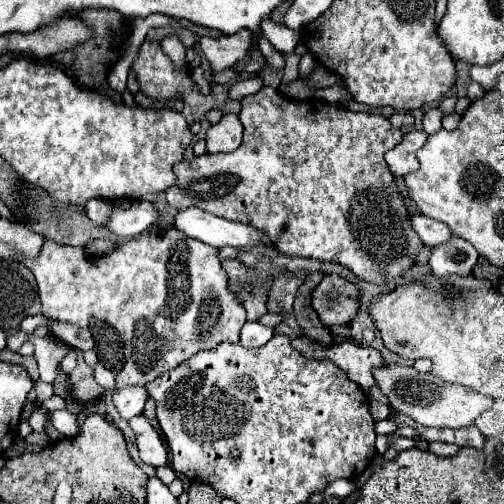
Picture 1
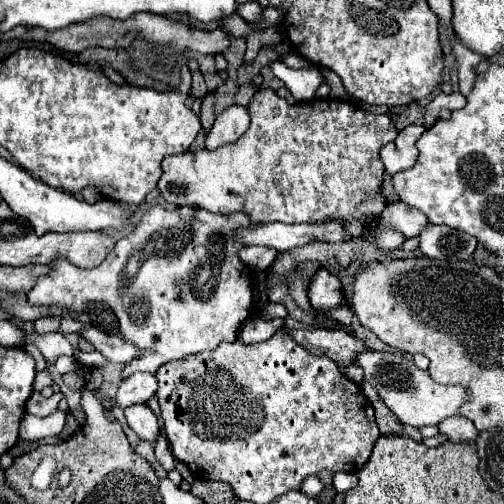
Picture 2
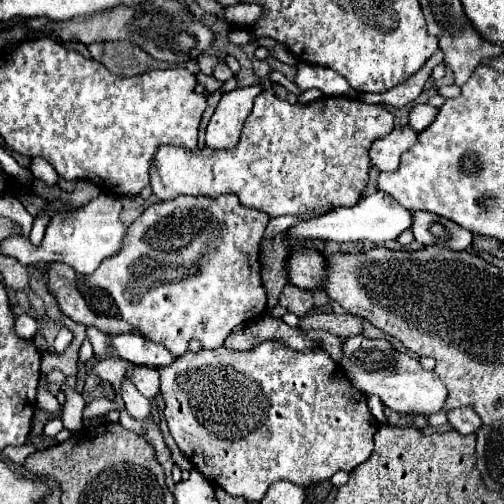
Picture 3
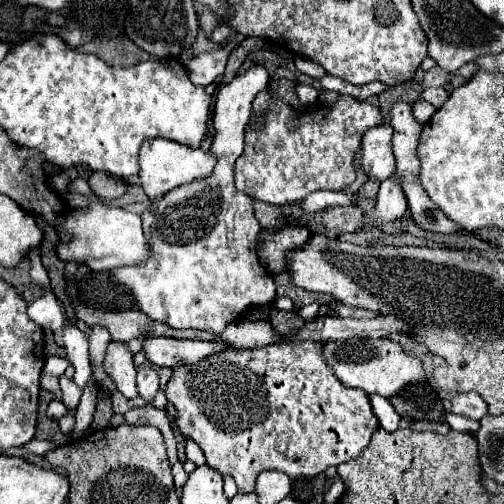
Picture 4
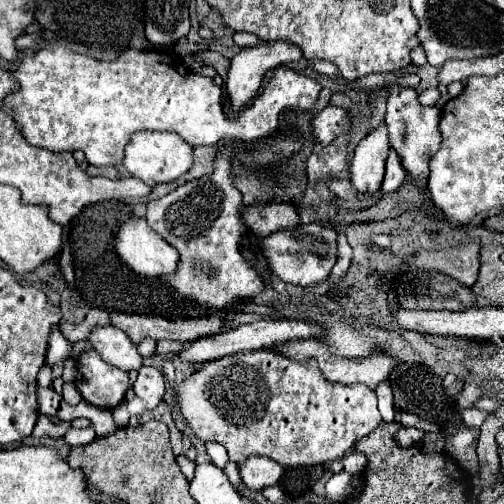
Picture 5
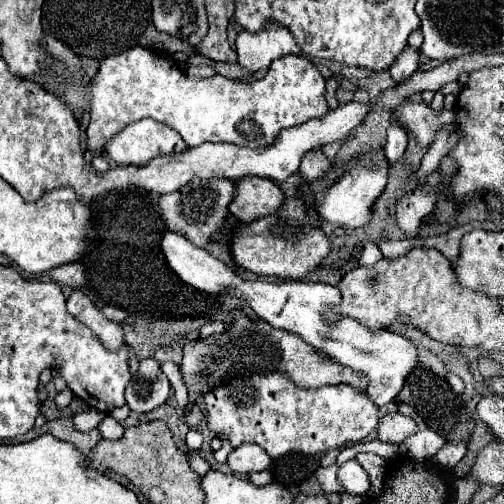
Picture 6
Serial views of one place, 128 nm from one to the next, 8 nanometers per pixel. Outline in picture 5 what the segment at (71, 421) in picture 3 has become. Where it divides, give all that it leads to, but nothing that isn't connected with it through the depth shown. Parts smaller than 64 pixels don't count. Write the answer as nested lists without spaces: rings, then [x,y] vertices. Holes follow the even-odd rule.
[[[66,382],[66,384],[64,384],[62,398],[64,398],[68,404],[78,404],[78,402],[82,402],[82,396],[80,396],[80,392],[78,392],[78,388],[76,388],[74,382]]]

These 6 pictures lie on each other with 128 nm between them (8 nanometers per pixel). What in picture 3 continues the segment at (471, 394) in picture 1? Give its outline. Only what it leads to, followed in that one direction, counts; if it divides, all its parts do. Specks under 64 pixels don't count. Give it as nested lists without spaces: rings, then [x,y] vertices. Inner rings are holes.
[[[352,336],[344,344],[344,358],[340,368],[364,394],[376,394],[388,408],[398,414],[412,416],[432,416],[444,408],[448,390],[444,382],[434,376],[434,372],[422,370],[418,358],[396,352],[386,340],[368,340],[364,336]]]

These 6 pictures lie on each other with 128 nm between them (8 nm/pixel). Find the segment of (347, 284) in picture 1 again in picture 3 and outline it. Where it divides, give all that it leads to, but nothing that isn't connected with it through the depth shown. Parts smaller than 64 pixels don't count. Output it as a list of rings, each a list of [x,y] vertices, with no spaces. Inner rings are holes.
[[[300,250],[292,252],[288,260],[288,274],[291,283],[302,290],[316,290],[324,286],[326,280],[326,260],[320,252]]]

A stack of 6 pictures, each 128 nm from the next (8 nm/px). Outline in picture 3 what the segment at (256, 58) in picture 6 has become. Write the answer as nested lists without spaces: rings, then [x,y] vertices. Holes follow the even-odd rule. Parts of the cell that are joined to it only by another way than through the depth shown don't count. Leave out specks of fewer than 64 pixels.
[[[250,86],[222,94],[218,108],[206,128],[208,148],[234,148],[238,144],[240,130],[252,110],[258,92],[260,86]],[[180,196],[152,204],[130,224],[120,252],[104,260],[94,274],[84,278],[84,284],[88,288],[106,290],[114,298],[122,320],[132,324],[146,340],[164,344],[172,356],[186,354],[192,340],[198,340],[206,350],[220,348],[236,326],[254,320],[266,308],[260,242],[268,220],[266,214],[244,208],[236,196],[218,196],[216,200]]]

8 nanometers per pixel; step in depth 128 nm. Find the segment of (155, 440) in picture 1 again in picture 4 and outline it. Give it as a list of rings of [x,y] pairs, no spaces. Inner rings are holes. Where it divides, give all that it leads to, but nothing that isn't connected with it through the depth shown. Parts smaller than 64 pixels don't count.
[[[110,342],[108,350],[106,350],[106,360],[104,366],[106,374],[114,380],[116,388],[128,398],[134,400],[138,398],[138,390],[136,390],[136,368],[132,364],[132,354],[128,352],[128,348],[122,342]]]

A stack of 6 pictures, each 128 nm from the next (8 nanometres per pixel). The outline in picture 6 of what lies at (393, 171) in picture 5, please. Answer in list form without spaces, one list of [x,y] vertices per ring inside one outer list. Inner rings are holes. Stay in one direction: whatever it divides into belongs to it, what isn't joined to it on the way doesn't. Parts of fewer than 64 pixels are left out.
[[[390,124],[390,128],[388,128],[388,142],[386,142],[386,146],[384,146],[384,154],[386,154],[390,166],[396,166],[396,164],[402,162],[406,144],[408,144],[406,132],[404,132],[402,128]]]

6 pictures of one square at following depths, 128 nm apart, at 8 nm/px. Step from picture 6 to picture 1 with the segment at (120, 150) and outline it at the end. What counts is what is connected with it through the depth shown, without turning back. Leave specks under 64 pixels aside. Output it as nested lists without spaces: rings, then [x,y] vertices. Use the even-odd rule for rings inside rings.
[[[270,86],[244,96],[238,114],[244,124],[240,148],[230,154],[202,154],[178,162],[174,166],[178,180],[166,190],[166,200],[176,210],[196,206],[214,216],[244,222],[266,234],[268,244],[280,254],[338,262],[366,282],[388,286],[384,278],[404,276],[418,262],[416,256],[424,248],[424,242],[408,224],[410,208],[398,194],[394,174],[384,160],[384,154],[400,144],[402,132],[380,114],[352,112],[316,98],[304,102],[290,100]]]

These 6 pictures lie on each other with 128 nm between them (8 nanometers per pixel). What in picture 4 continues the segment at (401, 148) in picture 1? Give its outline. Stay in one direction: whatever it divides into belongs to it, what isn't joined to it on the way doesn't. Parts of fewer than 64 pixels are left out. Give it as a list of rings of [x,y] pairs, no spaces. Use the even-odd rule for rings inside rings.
[[[376,126],[362,138],[362,170],[370,180],[386,180],[396,172],[392,152],[392,126]]]

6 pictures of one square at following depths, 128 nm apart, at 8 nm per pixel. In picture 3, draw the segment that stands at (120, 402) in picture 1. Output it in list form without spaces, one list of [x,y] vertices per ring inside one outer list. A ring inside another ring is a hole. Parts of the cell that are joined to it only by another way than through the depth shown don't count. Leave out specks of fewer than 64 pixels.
[[[136,366],[132,372],[130,372],[130,378],[132,378],[132,384],[138,388],[138,392],[146,398],[154,398],[158,388],[160,388],[160,376],[158,376],[158,370],[156,368],[148,368],[148,366]]]

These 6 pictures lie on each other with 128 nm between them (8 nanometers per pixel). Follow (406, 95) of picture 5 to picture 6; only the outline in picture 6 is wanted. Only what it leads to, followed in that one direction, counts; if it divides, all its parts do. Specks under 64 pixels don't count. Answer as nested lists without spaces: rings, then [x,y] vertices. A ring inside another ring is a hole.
[[[410,46],[404,48],[404,52],[400,54],[400,58],[390,68],[390,76],[392,76],[392,80],[396,84],[406,82],[418,70],[418,56],[420,56],[418,50],[412,50]],[[404,100],[398,108],[392,110],[392,124],[400,124],[400,128],[404,128],[404,132],[412,134],[414,140],[418,142],[418,146],[422,148],[430,148],[432,142],[436,140],[436,134],[442,126],[448,126],[454,122],[454,112],[452,110],[442,110],[442,112],[434,112],[428,104],[424,102],[412,102],[412,100]]]

